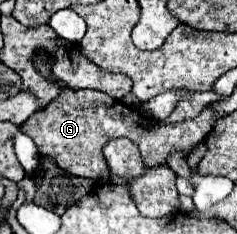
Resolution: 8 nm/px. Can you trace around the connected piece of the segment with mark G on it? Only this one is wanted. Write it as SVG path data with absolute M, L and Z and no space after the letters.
M64 87L62 93L48 107L32 115L20 129L22 133L34 139L40 155L54 157L58 167L62 167L64 171L94 181L100 179L106 181L110 179L110 169L102 155L102 149L108 141L126 137L138 145L146 167L160 167L166 165L168 157L176 151L190 155L192 149L200 141L204 141L206 135L214 129L216 121L218 117L212 105L204 107L198 117L184 119L182 123L158 123L156 119L146 119L144 115L140 115L138 109L128 107L118 99L112 99L102 91L94 89L72 91Z

